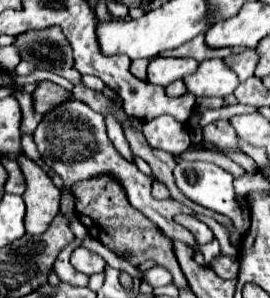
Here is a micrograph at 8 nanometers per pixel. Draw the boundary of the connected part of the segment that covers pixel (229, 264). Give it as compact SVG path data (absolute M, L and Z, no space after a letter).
M219 254L211 260L212 270L223 279L237 278L239 262L236 257Z

